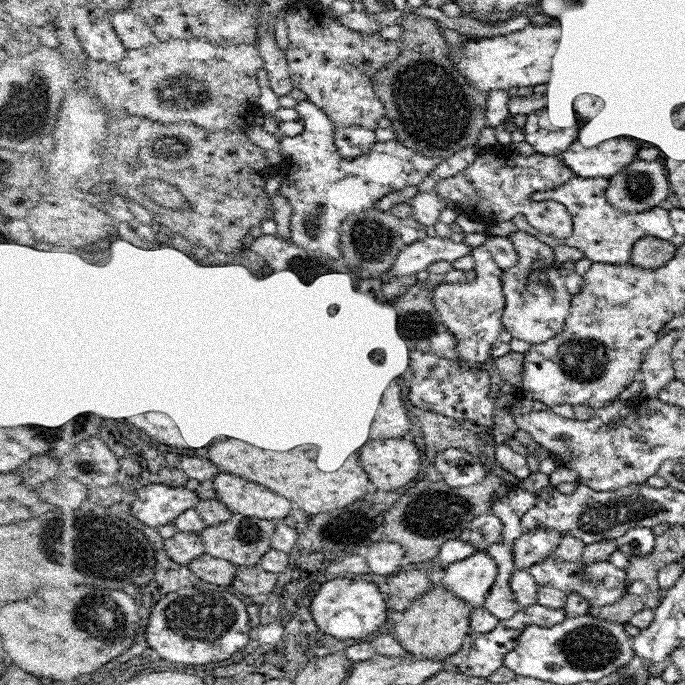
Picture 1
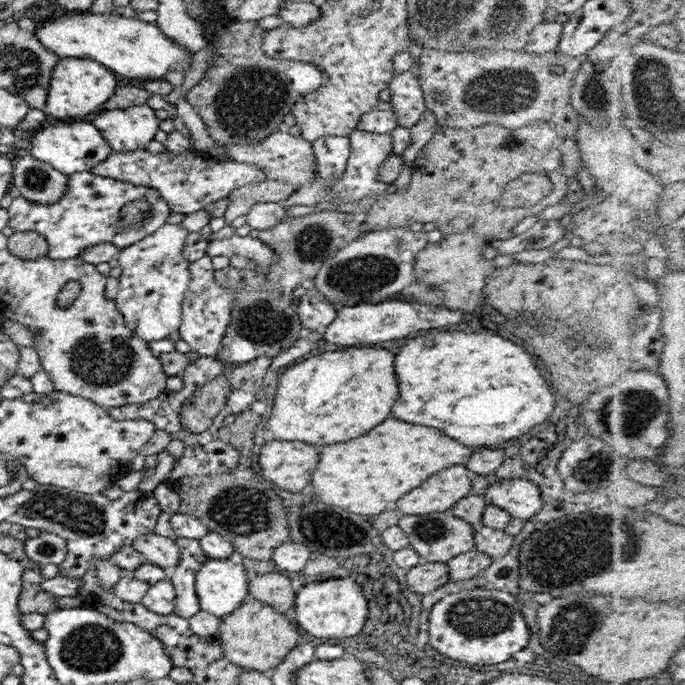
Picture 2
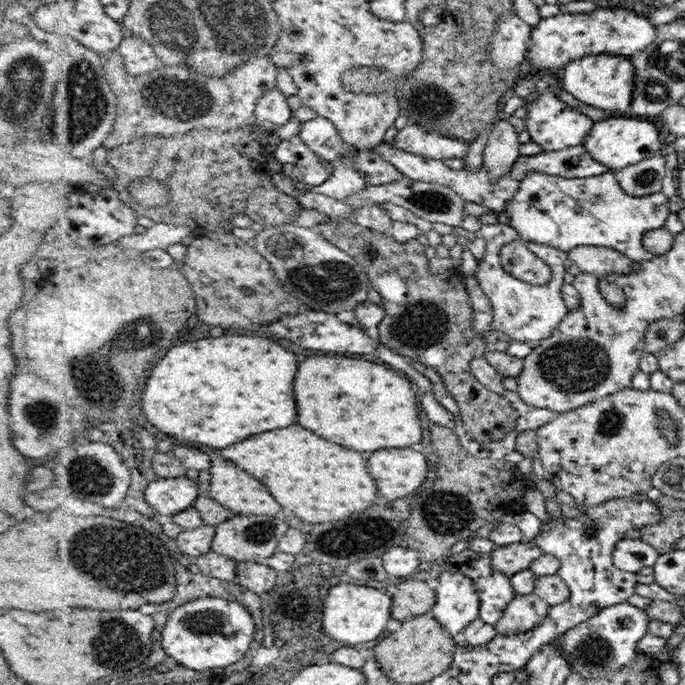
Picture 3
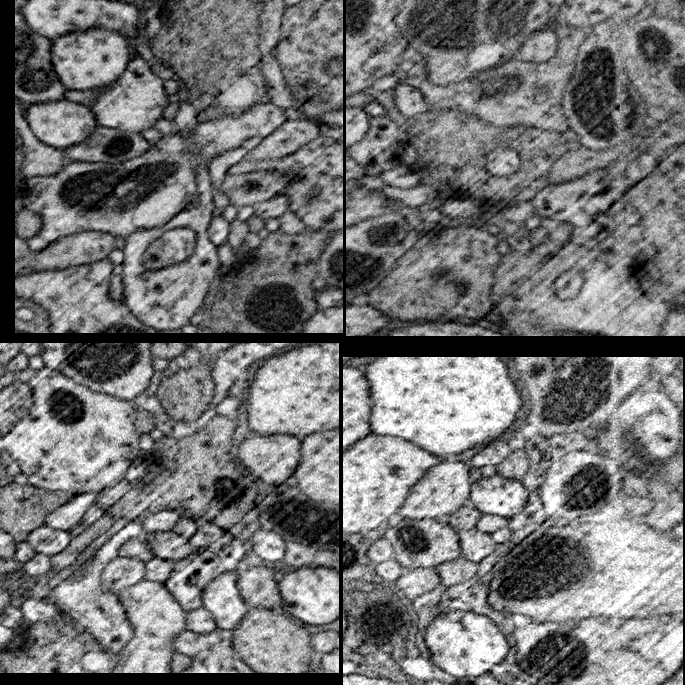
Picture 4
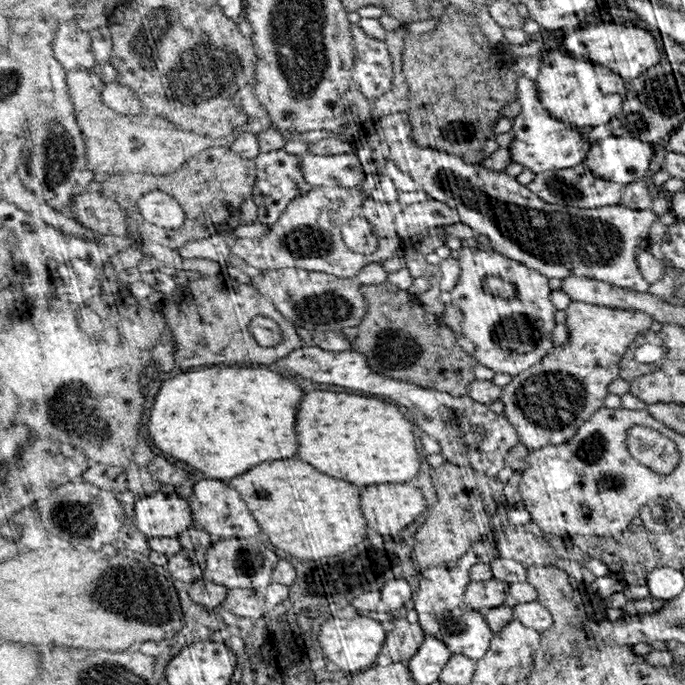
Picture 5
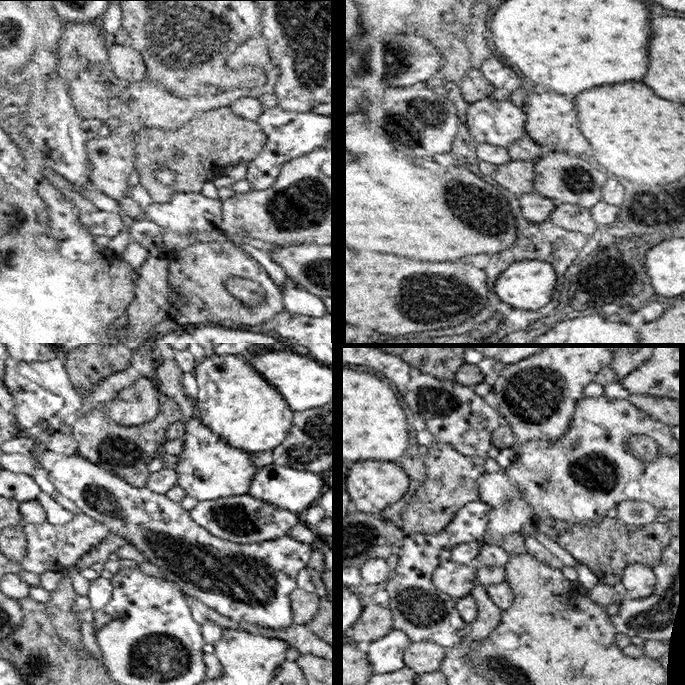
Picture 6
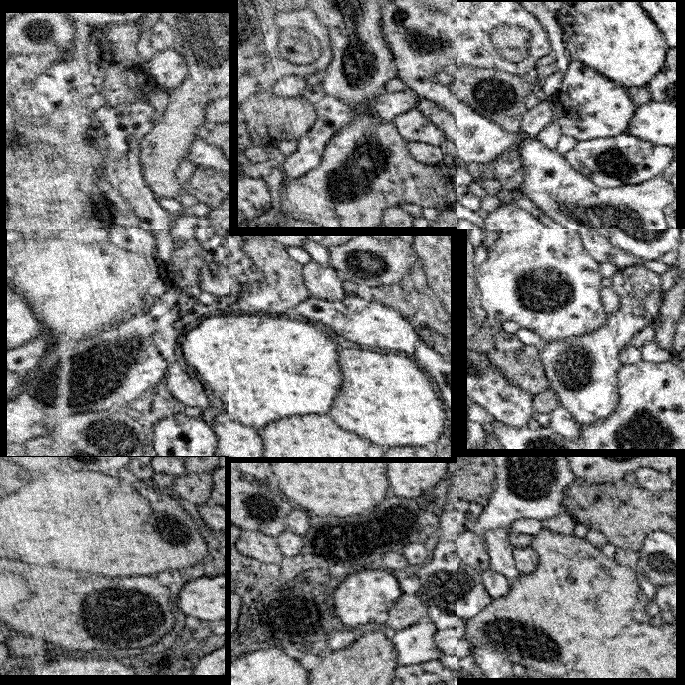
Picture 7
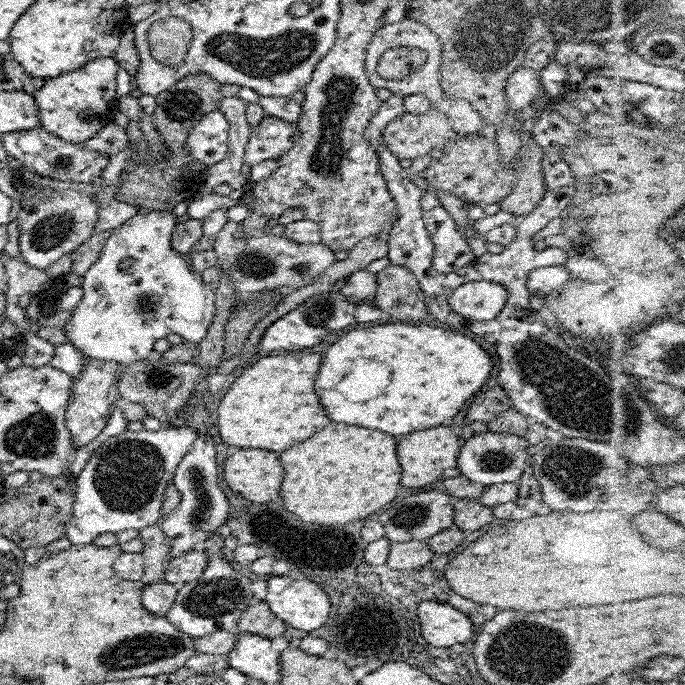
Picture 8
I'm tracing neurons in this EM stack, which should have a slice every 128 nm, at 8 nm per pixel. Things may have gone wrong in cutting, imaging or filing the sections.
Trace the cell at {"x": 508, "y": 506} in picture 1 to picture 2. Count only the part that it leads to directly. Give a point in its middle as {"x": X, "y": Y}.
{"x": 185, "y": 605}

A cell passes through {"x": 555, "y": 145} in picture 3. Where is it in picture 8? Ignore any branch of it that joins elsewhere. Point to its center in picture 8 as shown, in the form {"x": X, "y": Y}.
{"x": 73, "y": 106}

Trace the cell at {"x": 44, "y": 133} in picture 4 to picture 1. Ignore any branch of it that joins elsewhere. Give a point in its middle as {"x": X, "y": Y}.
{"x": 597, "y": 153}

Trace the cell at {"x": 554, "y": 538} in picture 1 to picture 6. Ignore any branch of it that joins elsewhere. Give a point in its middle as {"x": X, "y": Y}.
{"x": 453, "y": 579}

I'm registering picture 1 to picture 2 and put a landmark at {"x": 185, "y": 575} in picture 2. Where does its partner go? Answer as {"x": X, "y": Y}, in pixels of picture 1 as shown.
{"x": 499, "y": 575}

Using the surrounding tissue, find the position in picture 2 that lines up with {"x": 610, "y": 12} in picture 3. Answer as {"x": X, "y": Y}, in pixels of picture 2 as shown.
{"x": 67, "y": 9}

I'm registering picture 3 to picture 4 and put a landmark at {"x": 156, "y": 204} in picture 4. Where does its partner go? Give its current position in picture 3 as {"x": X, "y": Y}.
{"x": 536, "y": 218}

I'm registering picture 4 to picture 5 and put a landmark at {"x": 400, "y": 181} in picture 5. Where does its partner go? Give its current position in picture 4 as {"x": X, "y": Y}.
{"x": 268, "y": 136}

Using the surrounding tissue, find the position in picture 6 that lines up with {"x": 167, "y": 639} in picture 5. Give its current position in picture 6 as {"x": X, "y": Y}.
{"x": 488, "y": 252}

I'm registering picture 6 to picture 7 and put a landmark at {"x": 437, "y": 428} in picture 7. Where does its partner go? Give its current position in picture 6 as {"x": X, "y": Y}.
{"x": 410, "y": 443}

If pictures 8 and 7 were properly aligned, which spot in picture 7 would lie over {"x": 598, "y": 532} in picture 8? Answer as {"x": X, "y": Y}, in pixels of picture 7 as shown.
{"x": 66, "y": 494}

